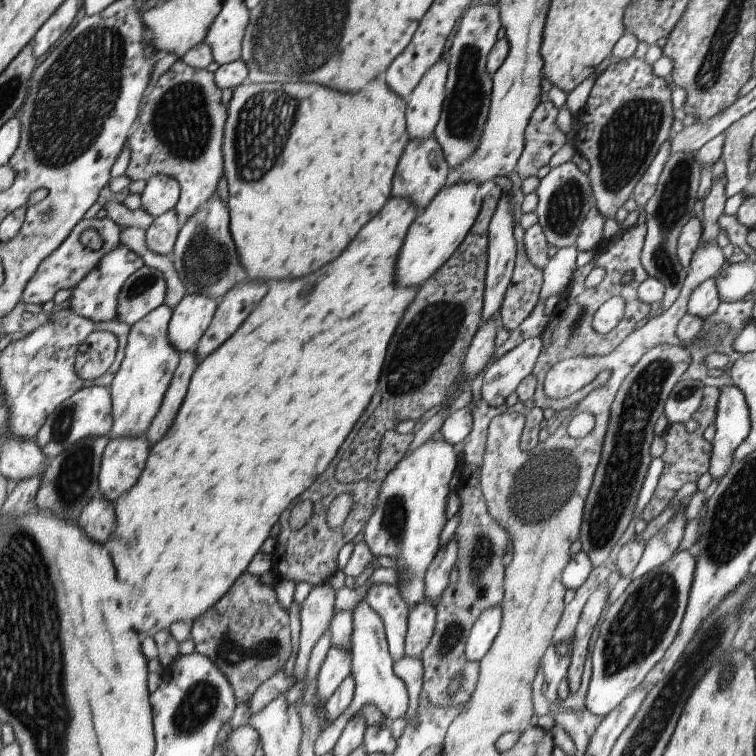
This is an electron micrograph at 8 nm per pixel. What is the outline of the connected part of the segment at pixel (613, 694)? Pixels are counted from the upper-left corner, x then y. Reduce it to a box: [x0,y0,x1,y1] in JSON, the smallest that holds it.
[584,551,694,719]

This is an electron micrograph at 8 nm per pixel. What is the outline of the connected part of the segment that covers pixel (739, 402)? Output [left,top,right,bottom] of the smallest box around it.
[708,386,750,479]

